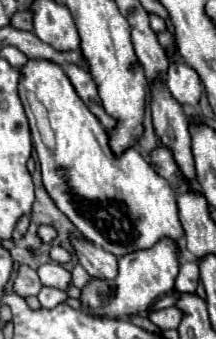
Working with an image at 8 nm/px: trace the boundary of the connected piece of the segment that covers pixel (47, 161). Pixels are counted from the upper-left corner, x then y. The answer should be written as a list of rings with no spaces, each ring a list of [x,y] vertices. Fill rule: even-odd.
[[[30,59],[22,67],[20,97],[30,121],[32,143],[40,159],[42,183],[56,207],[74,223],[84,239],[120,259],[128,253],[152,247],[162,237],[180,239],[184,235],[172,185],[156,173],[154,165],[148,163],[138,149],[128,147],[120,157],[112,153],[108,131],[76,95],[60,65],[44,59]],[[28,93],[34,93],[48,111],[50,127],[56,135],[54,155],[50,155],[40,141]]]

